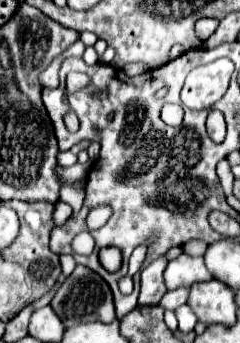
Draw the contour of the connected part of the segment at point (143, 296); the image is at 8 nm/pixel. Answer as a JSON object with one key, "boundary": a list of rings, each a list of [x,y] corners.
{"boundary":[[[158,257],[148,267],[142,269],[142,291],[140,291],[138,297],[139,306],[158,305],[158,301],[166,293],[164,277],[162,277],[166,265],[168,265],[168,259]]]}

